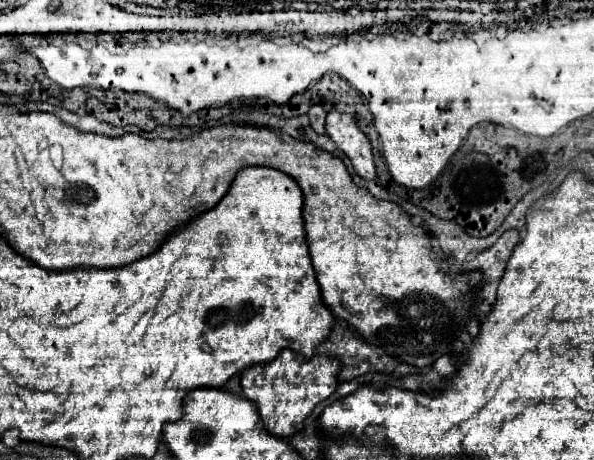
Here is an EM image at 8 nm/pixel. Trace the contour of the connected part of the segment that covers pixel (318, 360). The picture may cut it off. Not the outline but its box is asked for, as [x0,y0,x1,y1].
[241,349,341,437]

